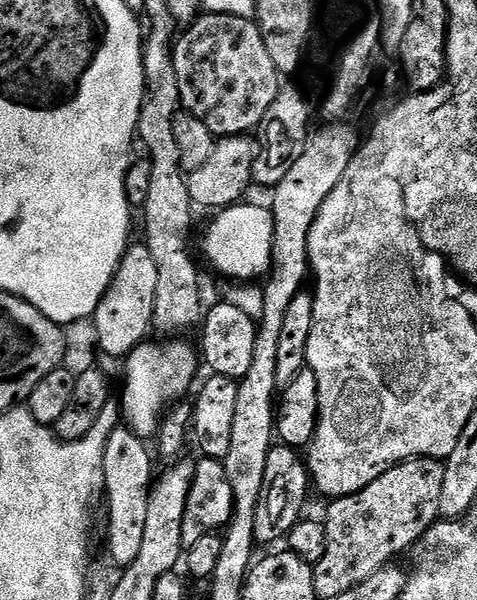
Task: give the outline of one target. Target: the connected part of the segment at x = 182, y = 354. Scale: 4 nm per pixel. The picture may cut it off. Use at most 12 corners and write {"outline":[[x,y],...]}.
{"outline":[[184,340],[141,344],[126,359],[122,418],[145,440],[193,389]]}

